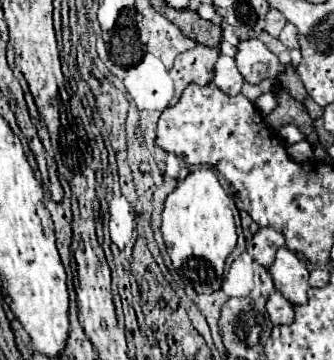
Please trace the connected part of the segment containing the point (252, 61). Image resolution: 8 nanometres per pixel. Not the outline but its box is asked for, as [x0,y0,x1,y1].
[234,37,284,83]

